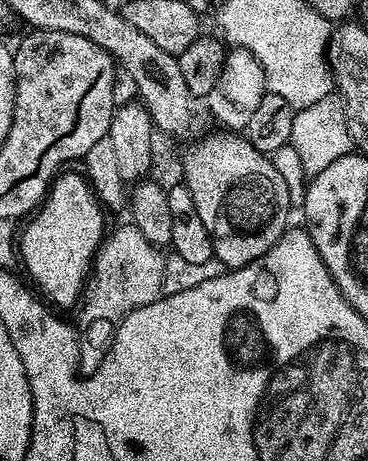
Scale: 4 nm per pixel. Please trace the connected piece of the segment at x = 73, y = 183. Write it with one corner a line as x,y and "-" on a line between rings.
61,172
54,179
41,207
26,229
23,228
19,238
22,264
39,287
60,307
70,307
79,302
94,254
105,234
103,210
89,182
81,172
66,172

